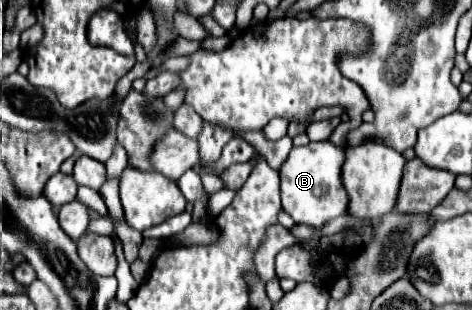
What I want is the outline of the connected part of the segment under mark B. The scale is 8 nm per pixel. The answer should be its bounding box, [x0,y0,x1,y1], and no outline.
[281,141,349,229]

